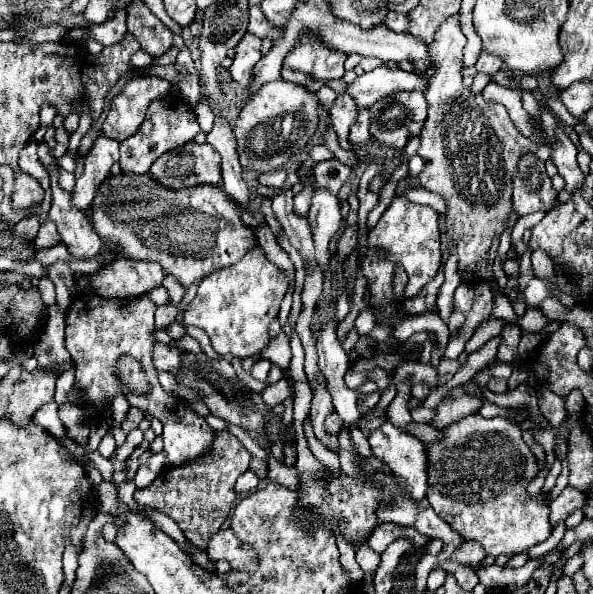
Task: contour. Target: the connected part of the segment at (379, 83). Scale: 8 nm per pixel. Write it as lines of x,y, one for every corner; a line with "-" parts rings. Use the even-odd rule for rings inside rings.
380,66
368,74
358,76
354,82
346,86
346,94
352,96
356,106
370,108
376,100
396,94
402,90
426,90
426,78
424,76
414,76
412,72
406,70
392,70
388,66

